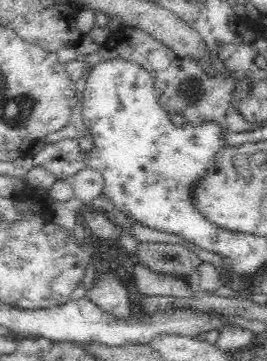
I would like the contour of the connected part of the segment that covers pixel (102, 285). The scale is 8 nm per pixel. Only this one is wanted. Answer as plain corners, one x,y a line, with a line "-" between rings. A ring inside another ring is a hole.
100,271
99,278
92,289
85,291
86,298
94,302
100,310
118,319
129,320
134,316
133,301
121,281
118,273
114,271

